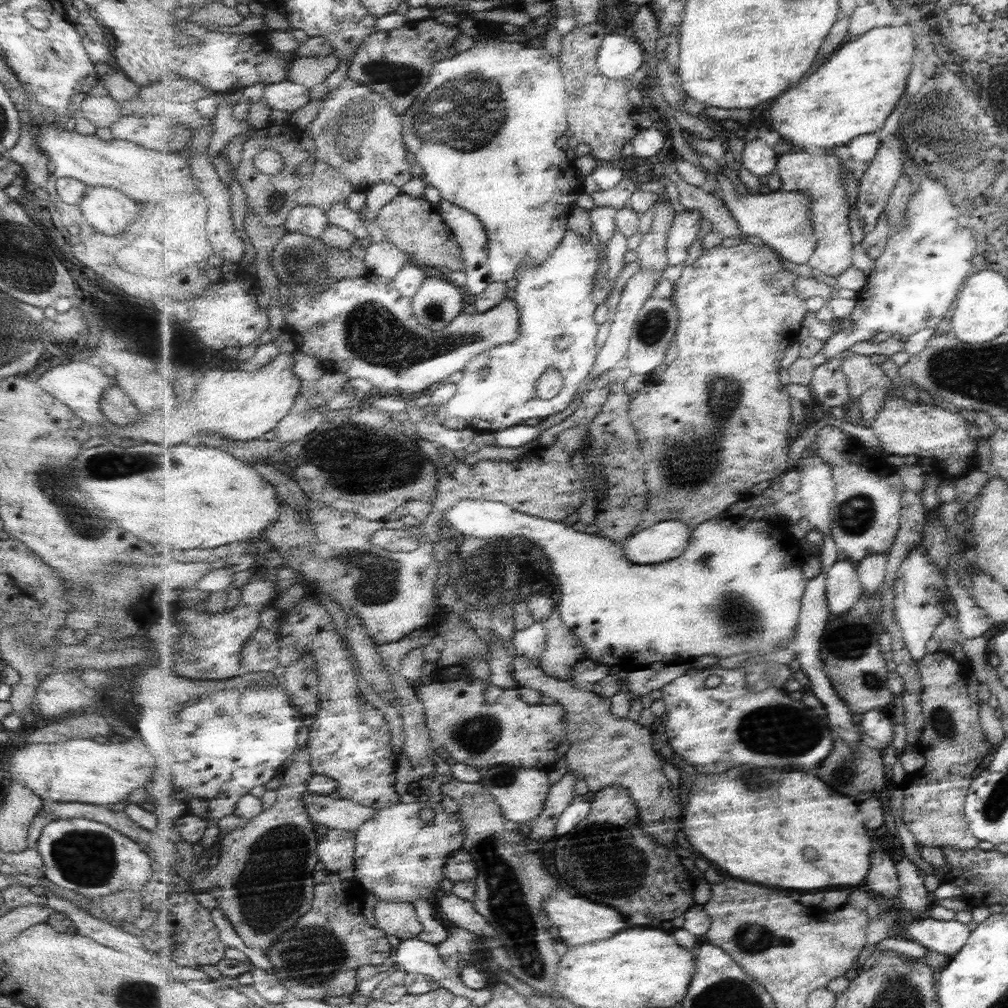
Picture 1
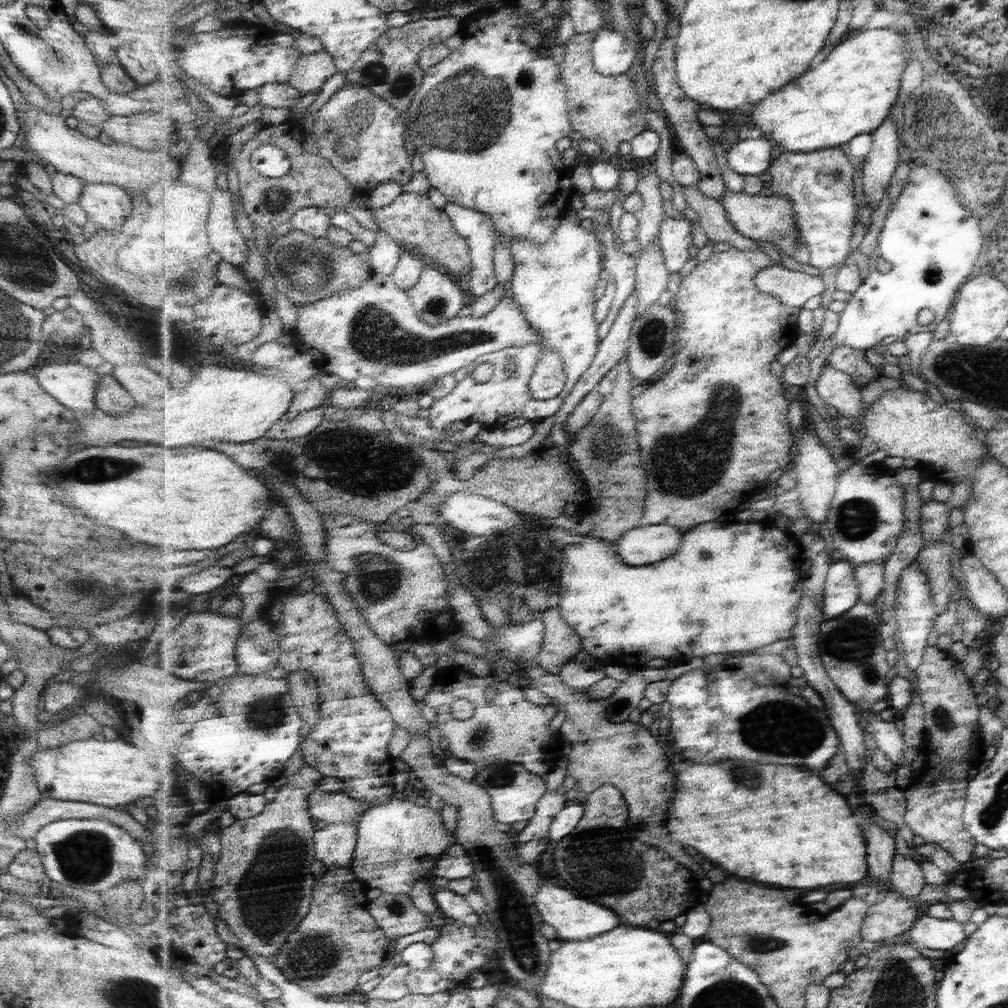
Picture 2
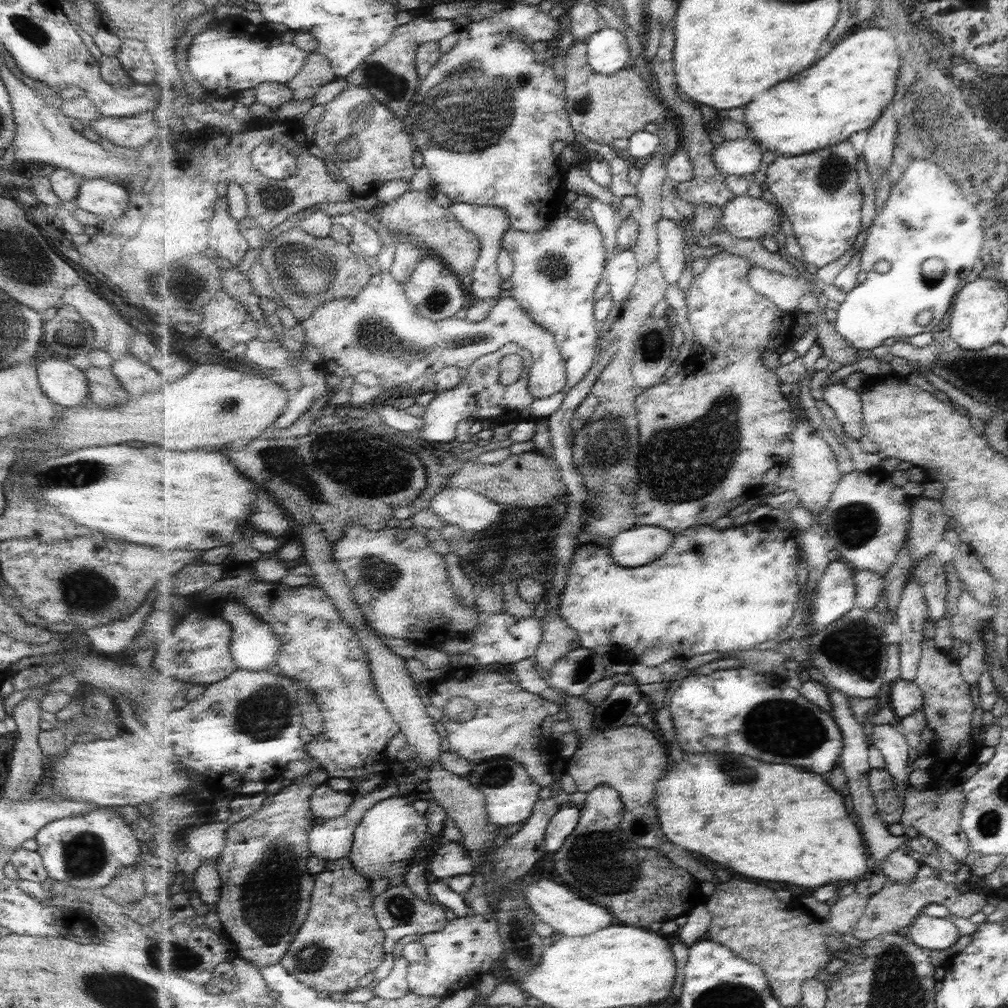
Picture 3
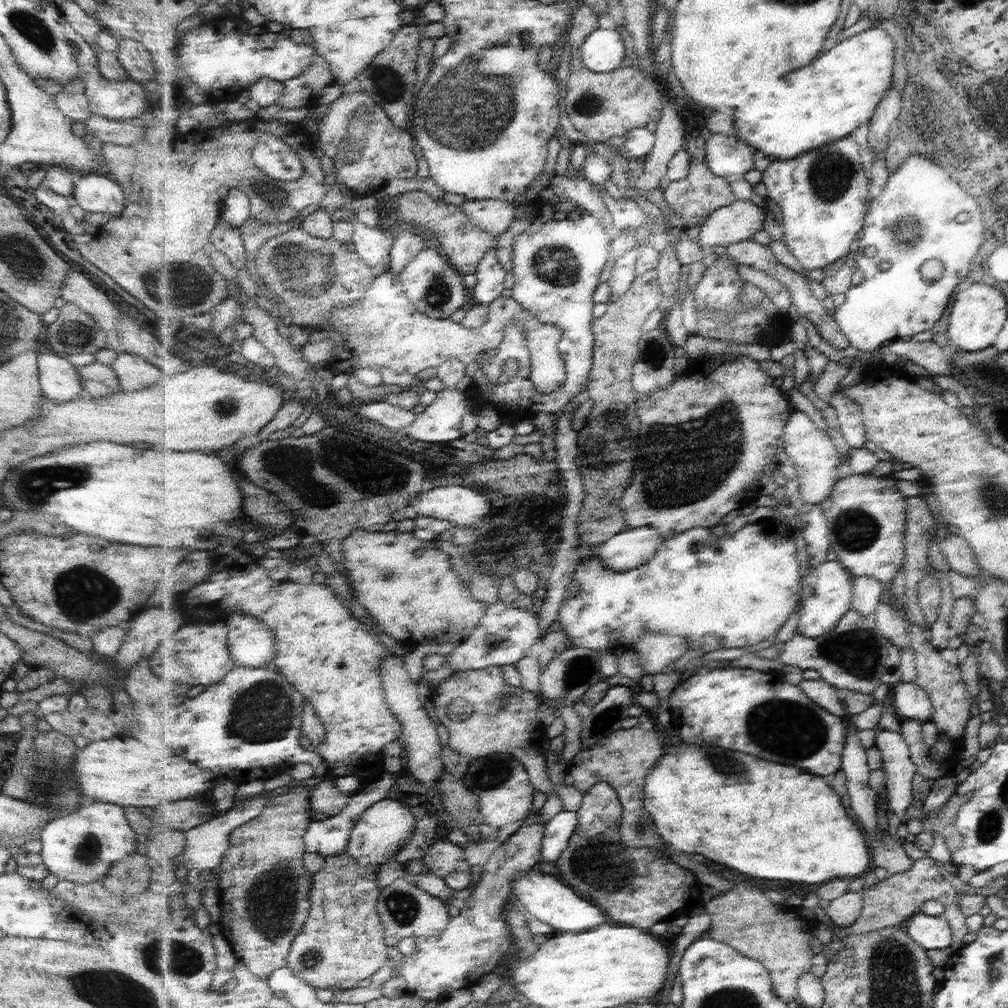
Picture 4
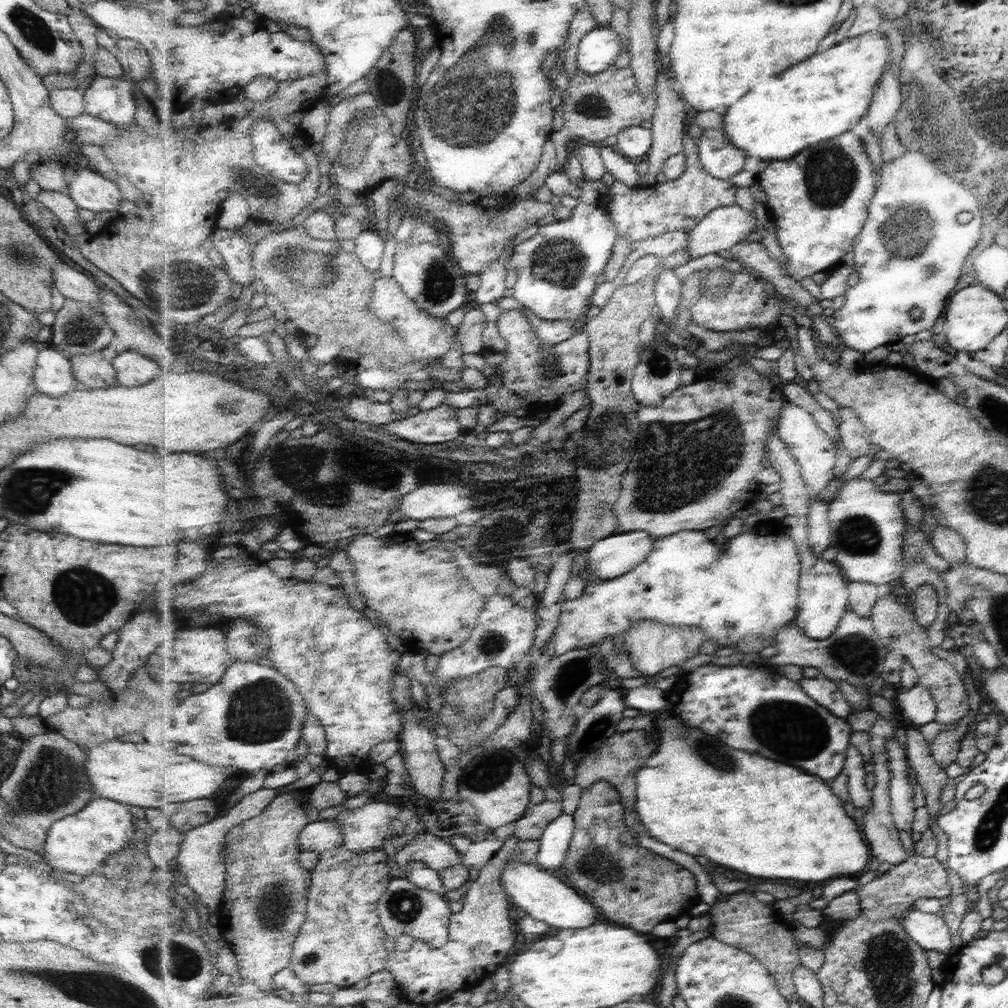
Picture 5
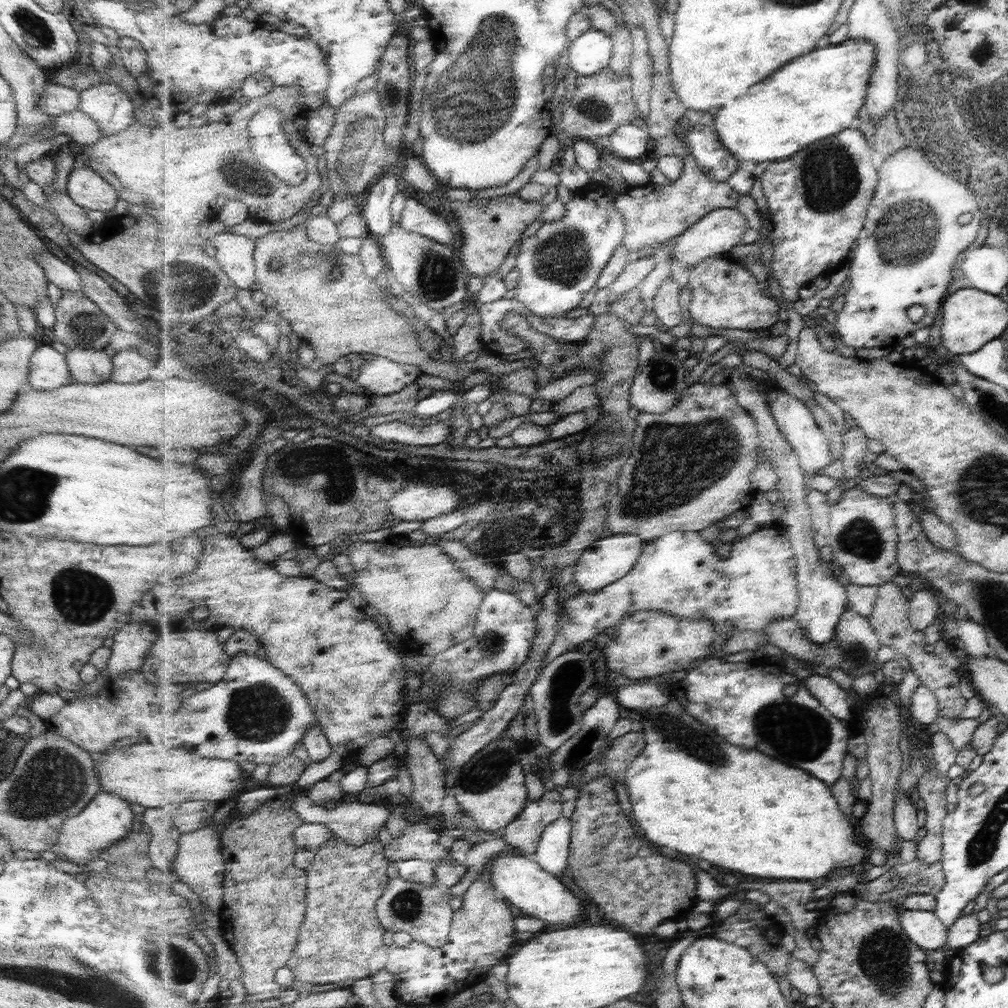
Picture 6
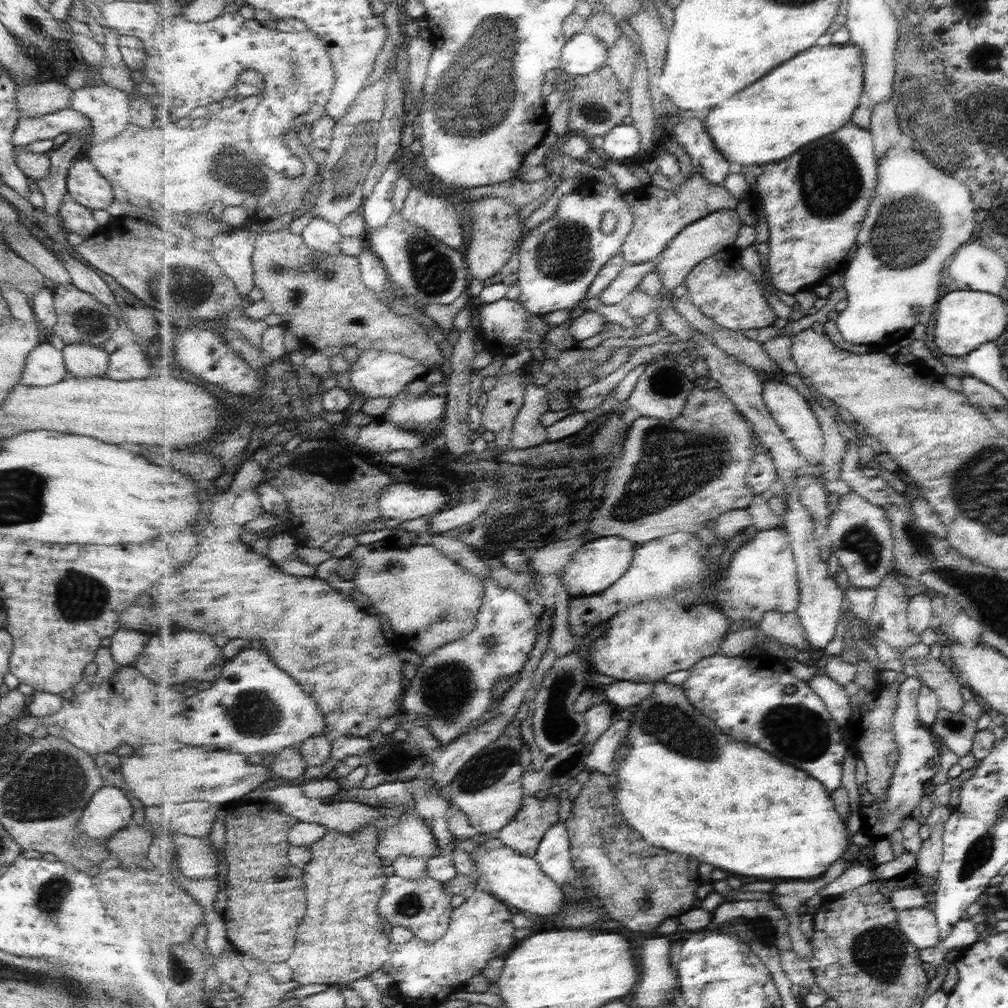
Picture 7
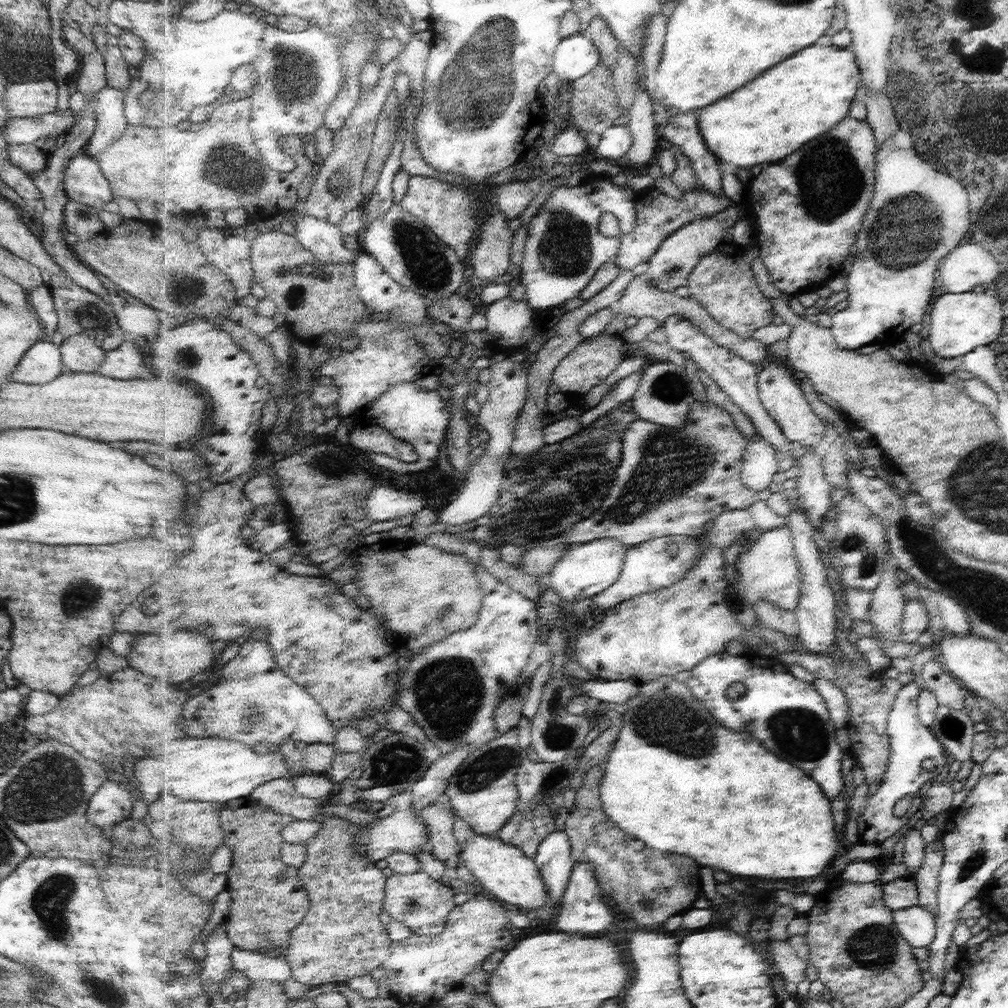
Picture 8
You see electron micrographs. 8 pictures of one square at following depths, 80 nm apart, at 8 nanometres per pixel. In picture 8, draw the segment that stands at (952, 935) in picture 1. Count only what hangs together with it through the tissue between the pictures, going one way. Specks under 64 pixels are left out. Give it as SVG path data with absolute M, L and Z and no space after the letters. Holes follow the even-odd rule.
M921 905L895 910L897 930L914 948L929 947L936 940L936 914Z

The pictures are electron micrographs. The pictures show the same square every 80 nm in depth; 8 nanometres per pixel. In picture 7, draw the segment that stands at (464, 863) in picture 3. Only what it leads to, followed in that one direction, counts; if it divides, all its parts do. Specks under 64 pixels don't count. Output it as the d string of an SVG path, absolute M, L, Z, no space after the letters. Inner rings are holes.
M409 810L405 816L389 819L384 832L379 832L377 854L381 859L397 861L401 856L431 859L440 856L440 844L433 830L416 813Z

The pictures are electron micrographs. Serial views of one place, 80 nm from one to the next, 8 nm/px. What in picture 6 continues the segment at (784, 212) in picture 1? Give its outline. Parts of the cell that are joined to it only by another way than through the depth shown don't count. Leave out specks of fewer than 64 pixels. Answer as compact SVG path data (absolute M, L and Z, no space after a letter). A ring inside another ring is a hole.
M717 208L713 212L707 213L697 224L690 226L677 240L671 248L670 256L673 266L693 266L701 264L706 259L711 259L716 255L727 254L734 249L741 240L745 238L745 232L749 230L747 218L735 208Z

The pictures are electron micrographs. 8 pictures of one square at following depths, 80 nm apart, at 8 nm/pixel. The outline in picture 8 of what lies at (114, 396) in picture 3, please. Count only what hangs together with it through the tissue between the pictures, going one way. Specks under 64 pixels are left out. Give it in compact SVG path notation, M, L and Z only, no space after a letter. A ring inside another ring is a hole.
M83 335L63 339L58 350L61 364L71 373L96 373L104 357L99 344Z

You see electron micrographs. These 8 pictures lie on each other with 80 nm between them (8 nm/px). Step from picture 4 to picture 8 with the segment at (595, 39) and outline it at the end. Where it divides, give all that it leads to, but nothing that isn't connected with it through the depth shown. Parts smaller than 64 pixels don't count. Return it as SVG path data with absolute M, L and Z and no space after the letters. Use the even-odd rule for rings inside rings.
M588 32L564 38L557 47L554 70L561 81L573 81L588 75L602 62L600 50Z

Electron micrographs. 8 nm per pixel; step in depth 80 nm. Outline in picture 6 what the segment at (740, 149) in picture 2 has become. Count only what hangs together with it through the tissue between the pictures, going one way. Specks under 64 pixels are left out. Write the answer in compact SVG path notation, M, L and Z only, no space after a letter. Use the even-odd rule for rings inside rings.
M695 124L682 135L687 147L706 173L725 182L740 167L740 160L725 148L714 126Z

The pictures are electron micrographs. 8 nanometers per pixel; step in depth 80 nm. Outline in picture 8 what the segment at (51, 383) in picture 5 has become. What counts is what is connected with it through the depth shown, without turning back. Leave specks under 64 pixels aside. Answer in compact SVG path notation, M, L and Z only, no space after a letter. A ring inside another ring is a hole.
M48 339L34 343L25 355L20 357L17 370L13 370L13 382L43 385L66 372L60 361L57 346Z

